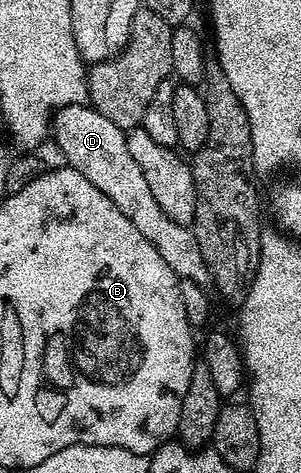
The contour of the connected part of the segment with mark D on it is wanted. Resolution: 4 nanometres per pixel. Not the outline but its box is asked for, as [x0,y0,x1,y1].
[51,103,211,286]

